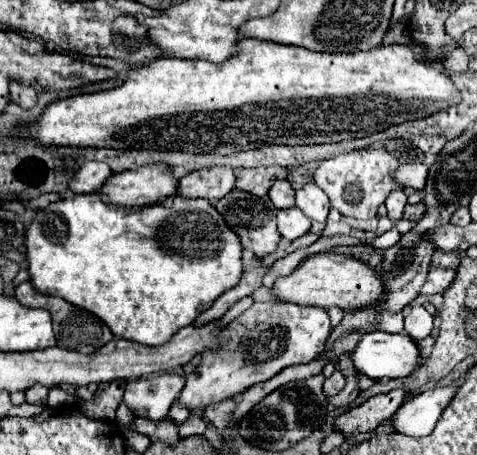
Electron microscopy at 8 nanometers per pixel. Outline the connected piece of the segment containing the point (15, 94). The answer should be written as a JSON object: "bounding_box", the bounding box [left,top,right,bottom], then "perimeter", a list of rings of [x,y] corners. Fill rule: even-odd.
{"bounding_box":[9,80,37,108],"perimeter":[[[11,80],[11,86],[9,86],[9,96],[11,100],[15,100],[17,104],[21,104],[23,108],[31,108],[37,100],[37,90],[33,86],[27,86],[27,84],[21,84],[17,80]]]}

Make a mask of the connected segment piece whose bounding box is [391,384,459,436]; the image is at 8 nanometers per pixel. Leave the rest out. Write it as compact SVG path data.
M459 384L437 386L409 398L391 420L395 430L407 436L427 436L435 428L441 412L457 394L457 388Z

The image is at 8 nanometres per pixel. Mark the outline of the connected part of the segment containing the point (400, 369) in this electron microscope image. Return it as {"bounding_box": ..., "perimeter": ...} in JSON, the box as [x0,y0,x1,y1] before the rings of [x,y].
{"bounding_box":[351,332,419,380],"perimeter":[[[373,332],[373,334],[363,334],[361,340],[355,344],[351,350],[351,364],[357,372],[369,376],[371,380],[381,380],[381,378],[401,378],[409,376],[417,366],[419,366],[419,352],[415,342],[407,334],[387,334],[387,332]]]}

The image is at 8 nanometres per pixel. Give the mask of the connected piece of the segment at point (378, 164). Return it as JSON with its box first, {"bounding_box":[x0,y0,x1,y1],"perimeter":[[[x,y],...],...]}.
{"bounding_box":[313,148,399,220],"perimeter":[[[363,148],[339,152],[337,156],[321,160],[313,174],[313,182],[329,196],[331,206],[343,216],[357,220],[371,220],[377,216],[377,208],[385,202],[391,188],[399,188],[391,180],[391,172],[399,166],[399,160],[383,148]]]}

